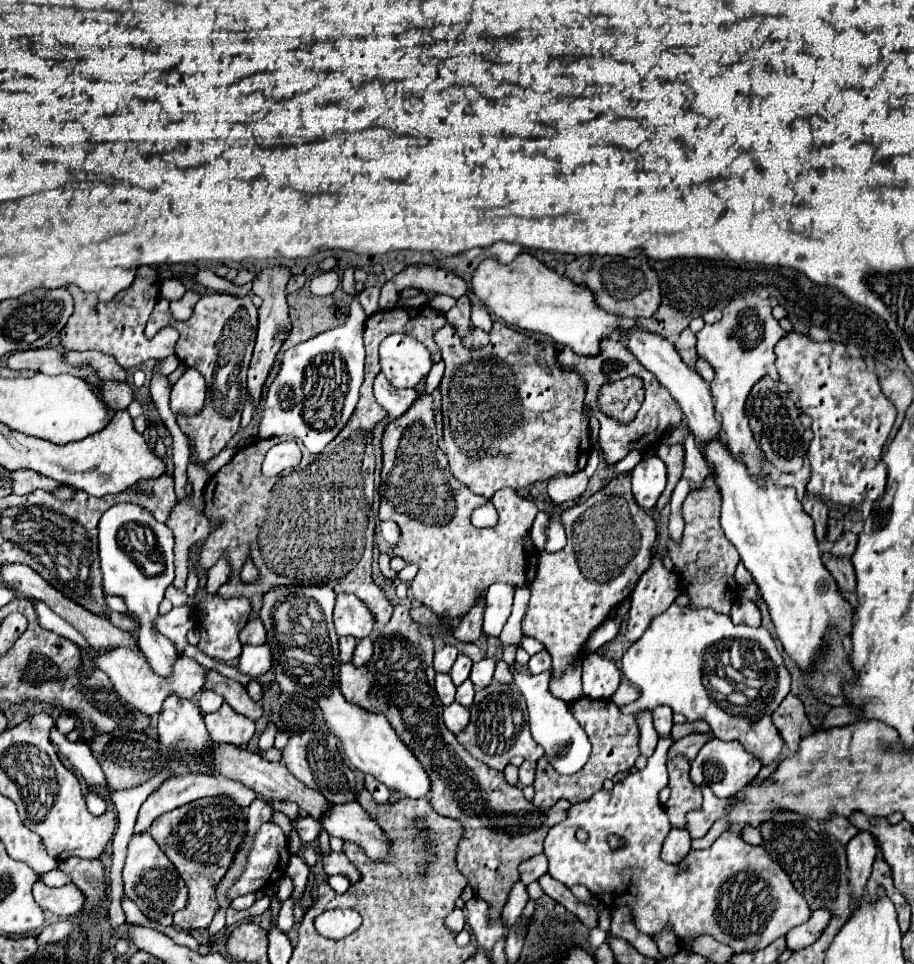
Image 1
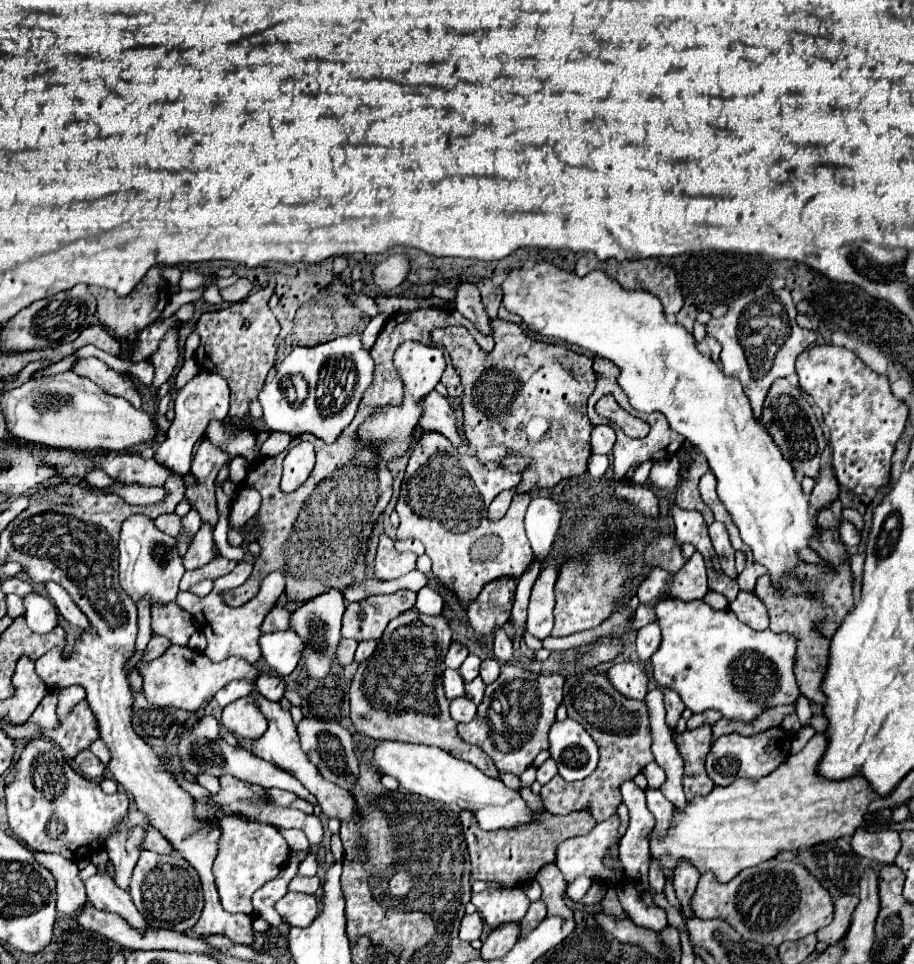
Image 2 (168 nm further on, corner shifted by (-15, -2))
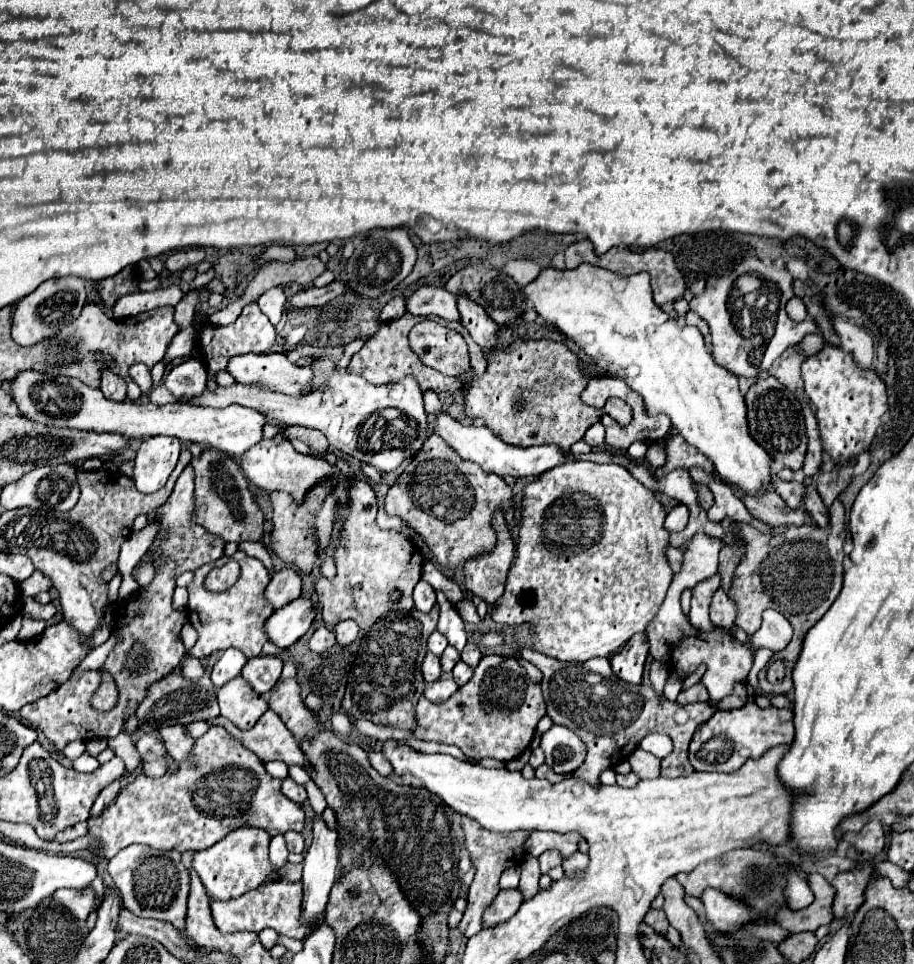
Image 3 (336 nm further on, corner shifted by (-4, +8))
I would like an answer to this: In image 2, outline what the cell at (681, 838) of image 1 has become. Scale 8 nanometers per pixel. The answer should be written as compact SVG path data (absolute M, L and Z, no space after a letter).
M680 863L680 867L674 871L674 887L676 887L676 895L684 907L684 915L692 917L688 903L690 897L696 889L696 883L700 879L700 871L696 871L696 867L692 867L692 863Z

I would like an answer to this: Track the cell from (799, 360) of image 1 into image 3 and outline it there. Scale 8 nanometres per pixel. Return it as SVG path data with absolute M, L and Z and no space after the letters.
M825 345L815 357L803 361L801 367L805 381L805 395L817 407L819 433L823 449L831 459L843 463L869 449L881 417L887 411L887 389L875 371L859 369L853 357L839 347Z

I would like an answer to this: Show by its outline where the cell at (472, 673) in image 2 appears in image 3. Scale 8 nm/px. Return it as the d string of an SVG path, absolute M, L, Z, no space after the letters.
M449 645L449 647L443 651L443 655L441 655L441 669L443 669L443 673L449 673L457 661L459 661L459 653L455 651L455 647Z

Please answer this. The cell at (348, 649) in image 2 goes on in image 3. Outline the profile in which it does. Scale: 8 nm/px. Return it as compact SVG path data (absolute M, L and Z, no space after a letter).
M319 627L315 629L315 633L311 635L307 647L315 653L323 653L327 651L331 645L335 645L335 633L329 627Z

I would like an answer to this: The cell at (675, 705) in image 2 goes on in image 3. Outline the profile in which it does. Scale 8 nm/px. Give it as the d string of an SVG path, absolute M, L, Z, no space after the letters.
M653 659L649 677L651 677L651 685L653 685L653 689L657 689L657 693L663 691L663 685L665 685L665 681L667 681L667 673L669 673L669 669L665 667L665 663Z

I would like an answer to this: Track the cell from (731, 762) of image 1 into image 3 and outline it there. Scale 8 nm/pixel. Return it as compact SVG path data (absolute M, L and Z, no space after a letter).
M747 681L744 684L748 693L746 705L737 711L715 711L713 717L693 735L689 745L689 761L695 771L737 771L749 757L757 759L767 749L775 745L789 745L793 741L793 711L787 707L757 707L751 687Z

